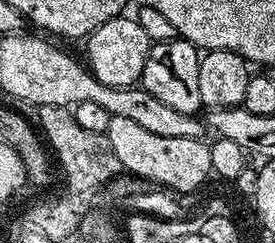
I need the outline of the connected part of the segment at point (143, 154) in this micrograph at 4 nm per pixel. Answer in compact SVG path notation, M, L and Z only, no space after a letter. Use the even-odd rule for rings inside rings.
M110 118L107 133L115 156L119 156L122 171L138 178L145 178L158 187L197 190L213 174L211 152L201 138L170 140L167 136L155 136L155 132L139 128L139 124L134 124L129 118Z

